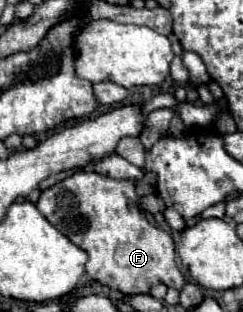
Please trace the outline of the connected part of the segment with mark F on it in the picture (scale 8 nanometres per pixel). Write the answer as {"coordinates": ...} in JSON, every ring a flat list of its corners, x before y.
{"coordinates":[[82,170,42,190,36,206,54,228,88,254,86,274,98,284,110,290,120,290,122,294,150,290,156,282,178,290,186,284,176,266,176,252,170,234,148,222,144,212,138,208,138,194,132,180,114,180]]}

